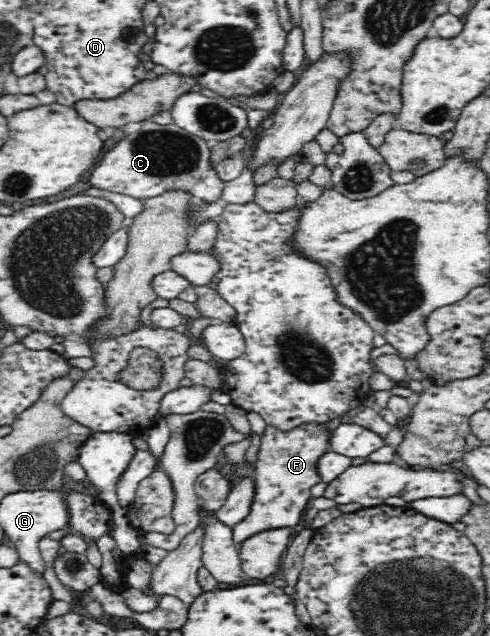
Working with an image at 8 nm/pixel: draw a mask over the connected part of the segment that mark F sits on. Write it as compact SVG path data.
M308 422L299 425L291 430L281 430L275 426L267 425L265 432L261 435L261 443L258 452L257 469L255 469L254 480L256 483L256 492L251 504L249 515L241 524L233 527L233 542L238 546L243 544L251 535L260 533L269 529L281 527L293 528L301 522L301 515L305 508L311 506L309 497L313 485L323 482L319 476L319 459L329 453L331 435L333 430L327 429L327 423L317 424L317 422Z

